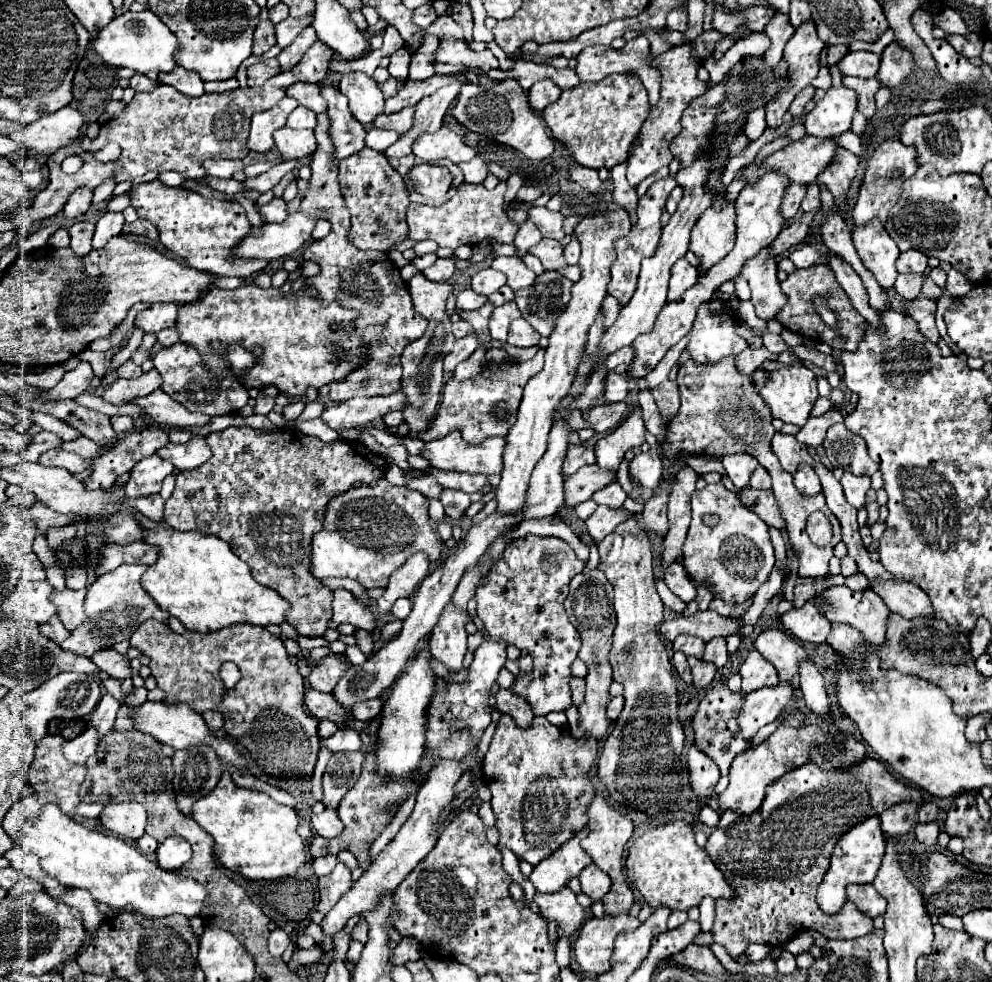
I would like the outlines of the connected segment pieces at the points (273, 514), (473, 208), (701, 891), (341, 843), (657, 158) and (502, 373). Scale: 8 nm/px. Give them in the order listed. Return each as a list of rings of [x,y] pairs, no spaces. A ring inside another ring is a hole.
[[[227,427],[223,431],[215,431],[211,435],[207,435],[207,443],[213,451],[211,459],[205,461],[203,465],[199,465],[197,469],[193,471],[183,471],[177,475],[177,485],[175,485],[175,491],[173,495],[165,501],[165,519],[167,523],[177,529],[177,531],[201,531],[201,533],[207,533],[207,535],[217,535],[221,539],[225,539],[229,543],[229,547],[233,549],[235,555],[241,555],[243,561],[249,563],[251,567],[251,573],[253,577],[261,583],[261,585],[267,585],[271,589],[275,589],[281,597],[285,597],[289,603],[291,603],[291,609],[287,611],[287,623],[291,623],[303,637],[321,637],[325,631],[327,631],[327,621],[331,619],[331,601],[333,601],[333,591],[327,589],[325,585],[321,585],[319,579],[315,579],[311,573],[309,573],[309,547],[311,547],[311,535],[317,533],[321,529],[321,523],[323,523],[323,513],[325,513],[325,507],[329,503],[329,499],[337,493],[343,493],[347,491],[353,483],[361,481],[361,483],[371,483],[375,479],[381,479],[383,477],[383,469],[385,469],[385,461],[383,457],[371,453],[365,445],[361,445],[359,441],[335,441],[335,443],[323,443],[319,441],[317,437],[309,437],[309,435],[303,435],[301,431],[297,429],[277,429],[273,433],[261,433],[261,431],[255,431],[251,427]]]
[[[499,181],[495,189],[485,189],[483,185],[469,185],[461,183],[455,191],[455,195],[443,203],[441,207],[429,207],[429,205],[409,205],[407,209],[407,223],[409,223],[409,239],[433,239],[439,247],[451,247],[457,249],[461,245],[479,245],[485,239],[491,239],[493,243],[513,243],[519,225],[513,223],[503,209],[507,183]]]
[[[681,819],[649,829],[639,839],[635,839],[625,865],[629,881],[645,897],[651,909],[657,905],[667,905],[671,909],[687,911],[689,907],[699,905],[705,895],[711,895],[713,899],[733,897],[733,889],[709,859],[709,853],[695,843],[693,827]]]
[[[367,755],[365,763],[363,763],[363,771],[359,781],[347,791],[347,795],[341,799],[339,807],[337,807],[337,815],[343,821],[345,829],[341,835],[333,837],[333,839],[326,839],[316,835],[311,843],[309,843],[309,853],[311,857],[321,857],[321,855],[337,855],[341,849],[349,849],[357,861],[361,869],[369,867],[369,845],[371,841],[375,841],[379,837],[379,833],[383,831],[383,827],[389,823],[389,817],[383,813],[383,809],[391,803],[397,803],[401,799],[407,799],[407,795],[411,791],[415,791],[415,777],[417,771],[411,775],[411,779],[405,781],[393,781],[393,779],[379,779],[377,771],[375,771],[375,755]]]
[[[671,47],[667,53],[663,53],[657,59],[649,57],[649,63],[661,69],[661,97],[659,103],[651,109],[651,115],[643,123],[643,131],[639,135],[639,143],[635,145],[631,157],[629,157],[629,167],[627,167],[627,181],[631,187],[637,187],[643,179],[647,179],[651,173],[659,171],[661,167],[667,167],[673,161],[673,155],[669,151],[671,139],[681,131],[679,119],[683,109],[699,95],[705,93],[707,83],[697,79],[697,67],[701,65],[691,53],[689,47],[685,47],[685,53],[681,53],[683,47]]]
[[[539,349],[537,355],[525,363],[513,363],[513,361],[505,361],[499,365],[487,363],[475,379],[469,379],[463,383],[449,379],[445,385],[443,401],[435,415],[433,425],[419,437],[423,441],[443,439],[445,435],[449,435],[451,431],[457,429],[457,431],[461,431],[465,441],[479,444],[487,437],[507,435],[509,427],[513,425],[517,407],[521,403],[523,387],[533,375],[537,375],[537,371],[541,371],[541,367],[543,367],[543,349]]]

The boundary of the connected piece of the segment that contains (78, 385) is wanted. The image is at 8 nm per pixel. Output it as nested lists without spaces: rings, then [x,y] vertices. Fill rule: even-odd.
[[[81,363],[77,369],[63,375],[63,379],[49,391],[43,391],[37,401],[39,403],[53,403],[59,399],[73,399],[79,393],[89,389],[89,381],[93,379],[93,369],[89,363]]]

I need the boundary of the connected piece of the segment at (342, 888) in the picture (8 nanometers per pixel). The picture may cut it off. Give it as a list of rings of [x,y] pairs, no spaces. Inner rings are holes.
[[[337,863],[335,869],[329,875],[319,877],[319,911],[325,915],[331,911],[331,907],[339,901],[343,893],[349,891],[353,879],[351,879],[351,869],[345,863]]]

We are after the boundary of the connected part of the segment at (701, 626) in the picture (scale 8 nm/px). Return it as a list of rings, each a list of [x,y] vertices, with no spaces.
[[[711,609],[697,611],[693,617],[669,619],[659,625],[659,635],[669,641],[675,641],[679,635],[695,635],[703,641],[711,641],[713,637],[727,637],[731,633],[739,633],[739,619],[721,617]]]

